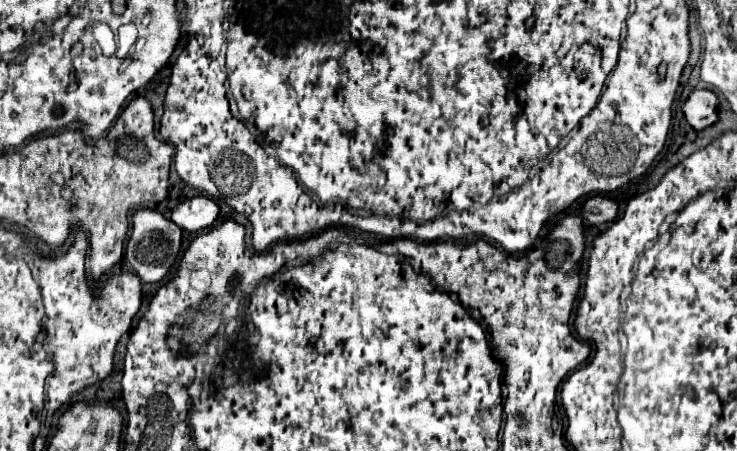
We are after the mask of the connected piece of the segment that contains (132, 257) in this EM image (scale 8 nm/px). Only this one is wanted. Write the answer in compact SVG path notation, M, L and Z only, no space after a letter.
M142 208L132 216L132 232L126 242L126 260L134 268L136 276L146 284L164 282L176 268L182 246L182 228L164 218L158 210Z

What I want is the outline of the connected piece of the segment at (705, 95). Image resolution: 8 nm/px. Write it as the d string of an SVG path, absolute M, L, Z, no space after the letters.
M694 90L682 112L694 130L704 130L718 122L718 96L712 90Z

